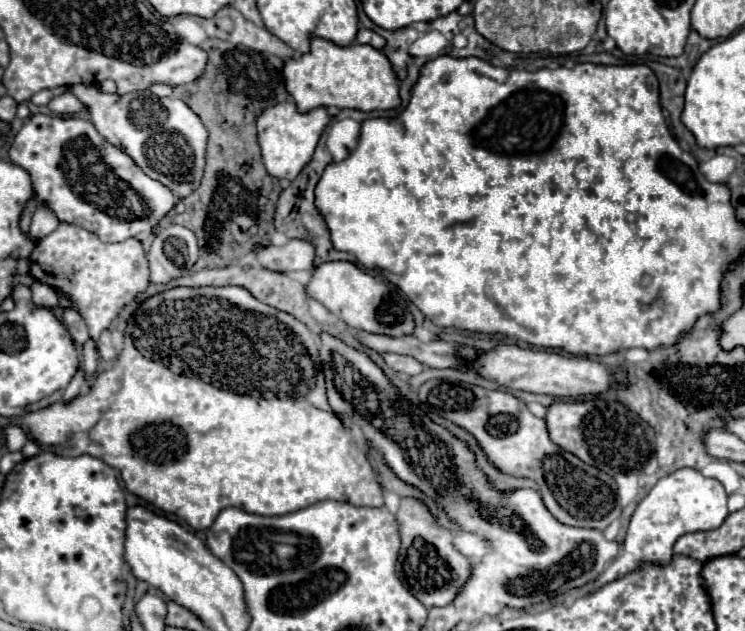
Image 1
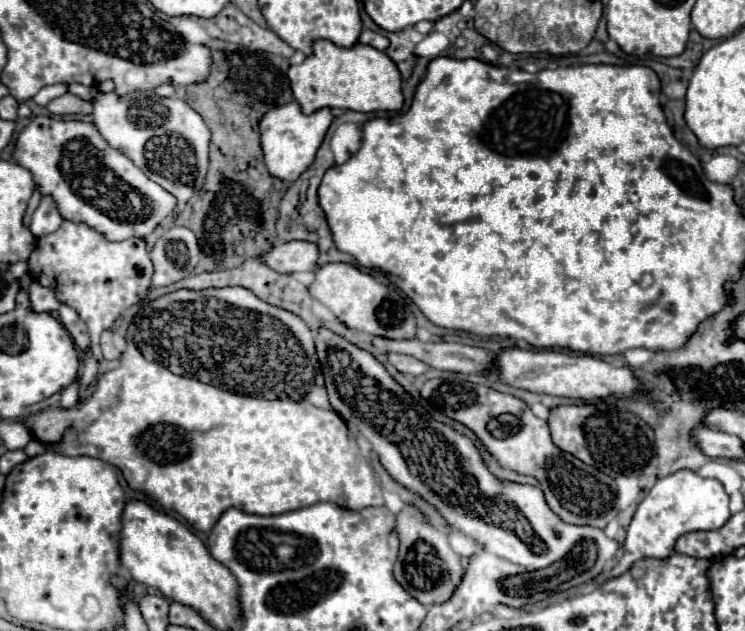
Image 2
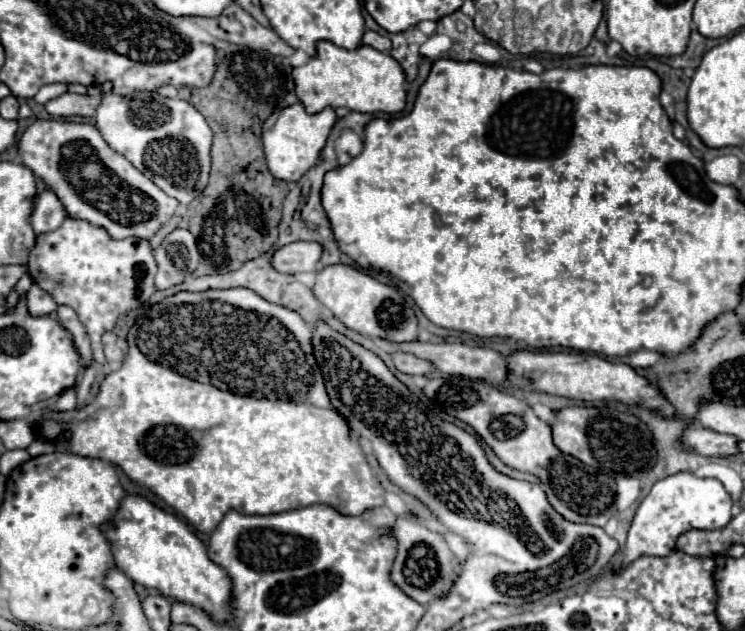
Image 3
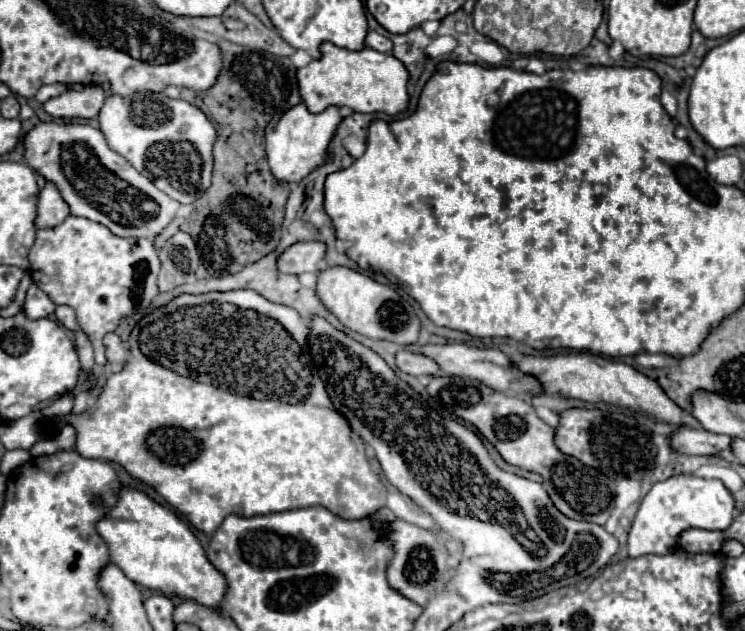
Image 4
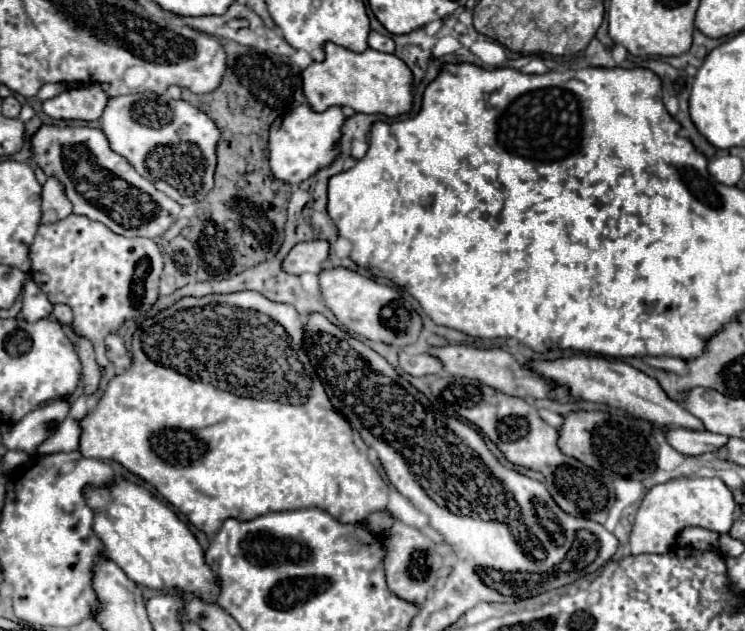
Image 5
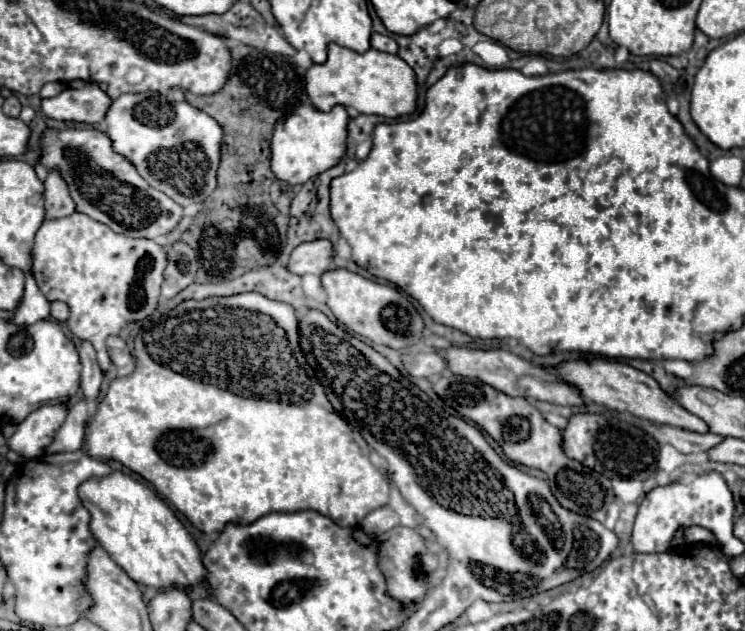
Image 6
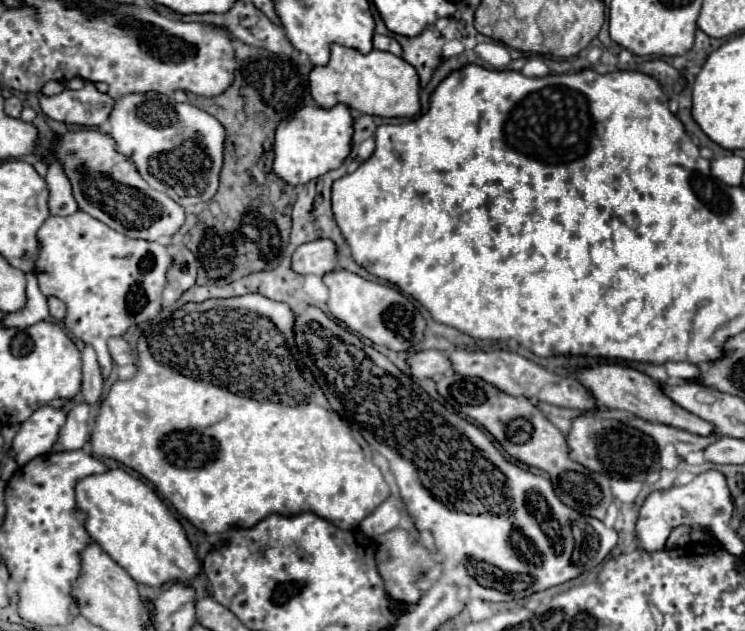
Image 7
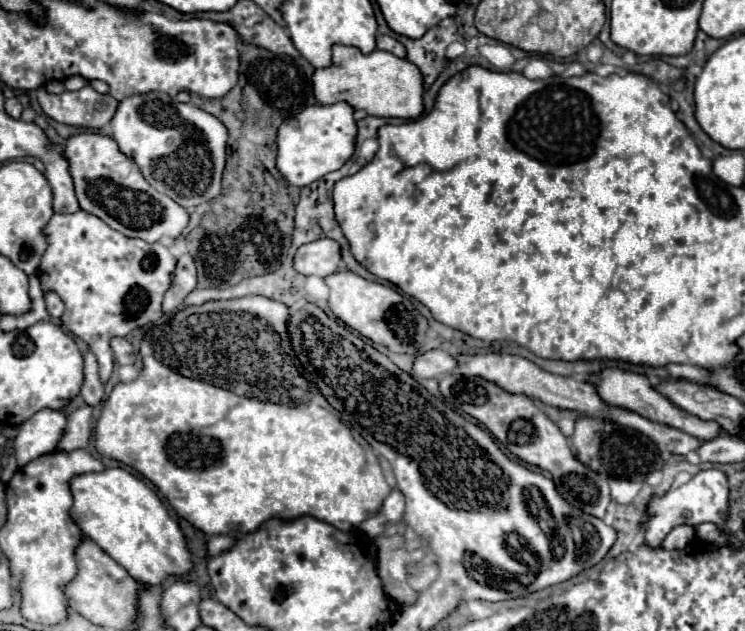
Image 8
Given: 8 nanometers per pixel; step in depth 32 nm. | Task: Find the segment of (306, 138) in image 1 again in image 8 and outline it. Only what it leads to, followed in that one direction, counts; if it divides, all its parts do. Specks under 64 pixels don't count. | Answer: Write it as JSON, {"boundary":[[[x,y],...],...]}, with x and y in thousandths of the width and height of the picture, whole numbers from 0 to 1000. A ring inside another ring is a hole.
{"boundary":[[[464,162],[448,168],[413,168],[397,187],[397,197],[379,197],[370,219],[370,263],[379,282],[392,295],[413,295],[435,276],[454,269],[475,241],[478,190],[475,174]]]}

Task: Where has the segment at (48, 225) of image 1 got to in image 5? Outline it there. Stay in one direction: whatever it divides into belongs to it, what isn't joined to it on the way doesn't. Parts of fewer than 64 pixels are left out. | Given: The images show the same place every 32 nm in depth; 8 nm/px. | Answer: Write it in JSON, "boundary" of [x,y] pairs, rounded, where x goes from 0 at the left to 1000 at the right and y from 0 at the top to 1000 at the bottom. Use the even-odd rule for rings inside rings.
{"boundary":[[[64,282],[62,301],[56,304],[56,349],[54,349],[54,355],[81,352],[94,336],[97,336],[97,323],[89,317],[86,298],[81,295],[78,285]]]}

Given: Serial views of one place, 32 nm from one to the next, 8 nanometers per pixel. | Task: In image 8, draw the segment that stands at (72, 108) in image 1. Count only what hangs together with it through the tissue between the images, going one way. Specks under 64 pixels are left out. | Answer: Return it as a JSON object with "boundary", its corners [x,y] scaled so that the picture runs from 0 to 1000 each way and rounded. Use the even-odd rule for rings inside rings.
{"boundary":[[[121,133],[102,146],[86,143],[83,149],[64,149],[59,139],[54,139],[51,162],[56,177],[75,193],[123,206],[132,206],[148,193],[158,168],[158,158],[153,158],[148,149],[129,146]]]}

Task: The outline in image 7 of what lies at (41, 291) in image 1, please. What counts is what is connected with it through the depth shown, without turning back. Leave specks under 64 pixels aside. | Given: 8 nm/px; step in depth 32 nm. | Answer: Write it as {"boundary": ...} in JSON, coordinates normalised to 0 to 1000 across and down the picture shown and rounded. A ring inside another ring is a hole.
{"boundary":[[[40,431],[40,434],[35,434],[35,444],[38,444],[38,456],[35,456],[35,485],[32,485],[30,491],[24,491],[24,498],[8,501],[8,504],[3,507],[5,517],[35,520],[35,517],[43,517],[43,513],[48,513],[48,510],[54,510],[54,507],[67,504],[64,475],[62,475],[62,469],[54,463],[51,447],[48,447],[48,437]]]}

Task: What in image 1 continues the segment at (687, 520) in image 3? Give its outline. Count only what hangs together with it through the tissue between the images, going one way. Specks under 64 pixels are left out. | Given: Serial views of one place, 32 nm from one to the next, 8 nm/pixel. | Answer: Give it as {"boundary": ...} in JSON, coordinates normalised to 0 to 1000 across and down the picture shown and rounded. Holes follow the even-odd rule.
{"boundary":[[[915,742],[883,761],[875,780],[851,808],[832,881],[821,894],[816,894],[816,900],[795,922],[792,938],[851,906],[864,894],[881,894],[881,897],[899,894],[902,865],[915,846],[937,840],[958,840],[972,827],[972,821],[977,818],[974,792],[977,786],[972,770],[958,758],[942,754],[932,742]]]}

